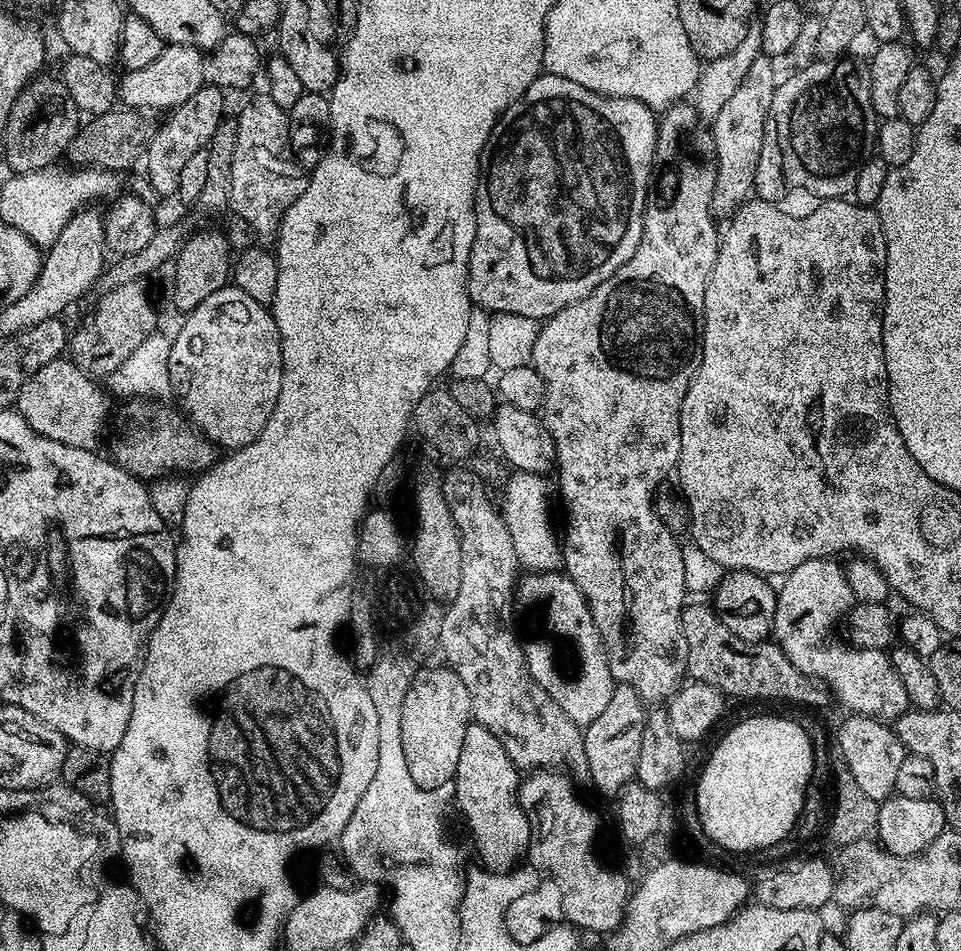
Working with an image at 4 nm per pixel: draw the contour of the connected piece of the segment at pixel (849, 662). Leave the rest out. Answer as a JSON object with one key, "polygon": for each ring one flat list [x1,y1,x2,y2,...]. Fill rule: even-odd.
{"polygon":[[809,558,806,562,795,565,792,571,787,573,783,577,782,583,784,585,778,588,776,593,777,600,777,612,774,614,774,626,772,630,772,636,774,637,774,643,778,645,779,648,784,652,786,658,790,660,792,665,794,665,798,671,800,671,801,676,807,678,809,681,817,682,816,680,821,680,830,691,836,695,836,700,841,704,842,707,848,708,849,713,859,714,861,716,874,716,878,720,883,720,885,722,896,722,899,721,900,717,904,715,905,712,909,711,910,705,908,703,908,695,906,694,906,686,902,686,902,678,898,678,898,674,894,670,892,665,892,657,887,651,881,650,879,648,853,648,851,643,842,641,836,637,836,623,843,621,847,617,850,609,853,607,854,601,852,599,852,591,848,585,848,579,844,573,844,568,841,565,836,565,837,561,832,558]]}

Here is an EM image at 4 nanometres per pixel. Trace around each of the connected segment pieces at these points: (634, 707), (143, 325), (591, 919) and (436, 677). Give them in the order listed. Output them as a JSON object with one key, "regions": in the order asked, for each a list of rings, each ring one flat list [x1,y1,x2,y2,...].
{"regions":[[[617,684,610,703,600,709,598,718,594,718,582,740,582,756,588,759,588,772,592,780,604,792,623,790,628,787,630,777,636,771,636,761,640,759,641,741,619,740,616,736,603,736,599,728,640,728,646,724,646,705,637,696,636,691,625,684]],[[128,280,106,291,98,300,90,322,84,327,74,331,70,336,70,356,77,366,82,368,89,375,96,378,109,377,129,355,142,344,148,336,156,330,152,325,152,314,154,308,145,292,136,280]],[[536,770,525,775,519,785,519,804,524,808,531,828,527,855,532,856,531,863,541,873,547,874,561,888,564,916,577,929,585,928,588,932,611,934,624,921,630,883,628,884,627,878,600,853,600,820,596,817,595,810,572,789,571,782,558,773,556,770]],[[447,665,419,667,402,704,401,735,412,780,426,790,447,787,464,758,472,724,469,691,456,671]]]}

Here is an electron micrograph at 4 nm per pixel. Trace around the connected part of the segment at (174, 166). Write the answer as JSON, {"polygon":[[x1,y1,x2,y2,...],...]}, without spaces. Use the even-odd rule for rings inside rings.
{"polygon":[[216,86,198,89,194,94,190,94,190,98,186,98,186,102,182,102,178,108,171,109,167,113,168,121,161,128,157,127,153,131,146,153,146,165,148,164,148,180,158,195,175,197,179,190,179,178,182,170,185,169,186,162,201,149,207,149,214,130,220,125,225,115,223,94,225,95]]}

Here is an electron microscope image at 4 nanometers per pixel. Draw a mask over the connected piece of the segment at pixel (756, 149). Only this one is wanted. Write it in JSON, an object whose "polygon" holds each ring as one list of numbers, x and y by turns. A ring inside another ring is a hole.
{"polygon":[[761,54,754,62,754,66,746,70,746,78,742,86,734,90,726,106,722,106,722,110,718,110,716,119,711,121,712,148,716,151,716,160,714,159,716,185,712,195,712,210,717,217,735,216,737,208,753,195,758,158,762,154,762,138,770,114,770,102,774,102,778,83,776,68,772,64,775,63]]}

